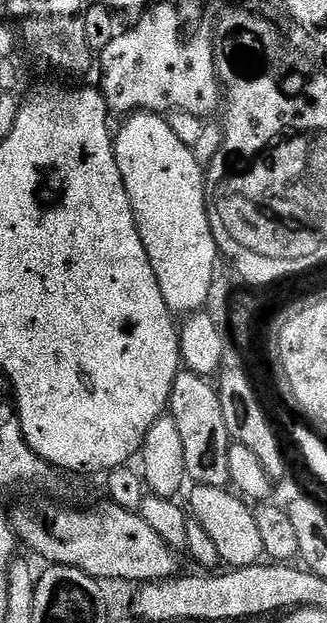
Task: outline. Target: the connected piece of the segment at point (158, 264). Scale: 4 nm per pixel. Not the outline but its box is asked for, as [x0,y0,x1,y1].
[114,111,220,315]

